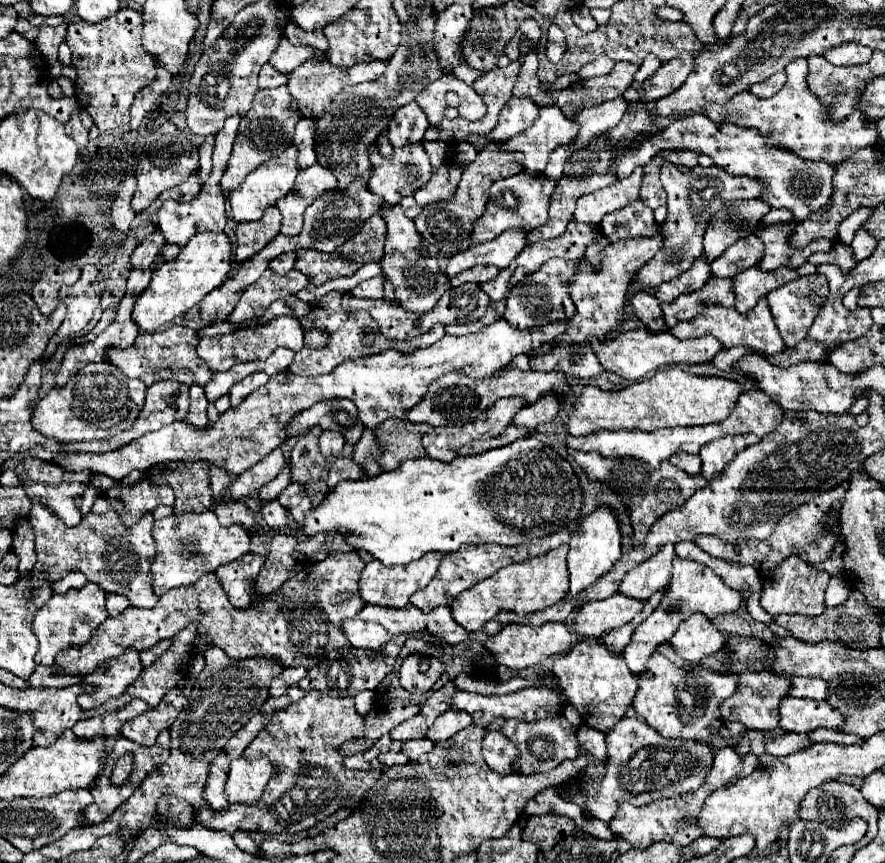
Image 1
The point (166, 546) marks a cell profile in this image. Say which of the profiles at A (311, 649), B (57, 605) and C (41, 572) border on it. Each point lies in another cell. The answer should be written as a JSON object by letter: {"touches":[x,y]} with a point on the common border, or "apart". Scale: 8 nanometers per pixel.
{"A":{"touches":[197,579]},"B":"apart","C":{"touches":[153,559]}}

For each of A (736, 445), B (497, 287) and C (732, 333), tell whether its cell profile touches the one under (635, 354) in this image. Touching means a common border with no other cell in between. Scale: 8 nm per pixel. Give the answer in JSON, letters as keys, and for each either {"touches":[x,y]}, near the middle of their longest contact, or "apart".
{"A":"apart","B":"apart","C":{"touches":[696,337]}}

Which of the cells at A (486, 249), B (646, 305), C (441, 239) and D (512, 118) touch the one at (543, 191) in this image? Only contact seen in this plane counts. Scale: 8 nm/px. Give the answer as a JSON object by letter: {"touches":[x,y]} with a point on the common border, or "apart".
{"A":{"touches":[501,233]},"B":"apart","C":{"touches":[488,200]},"D":"apart"}

